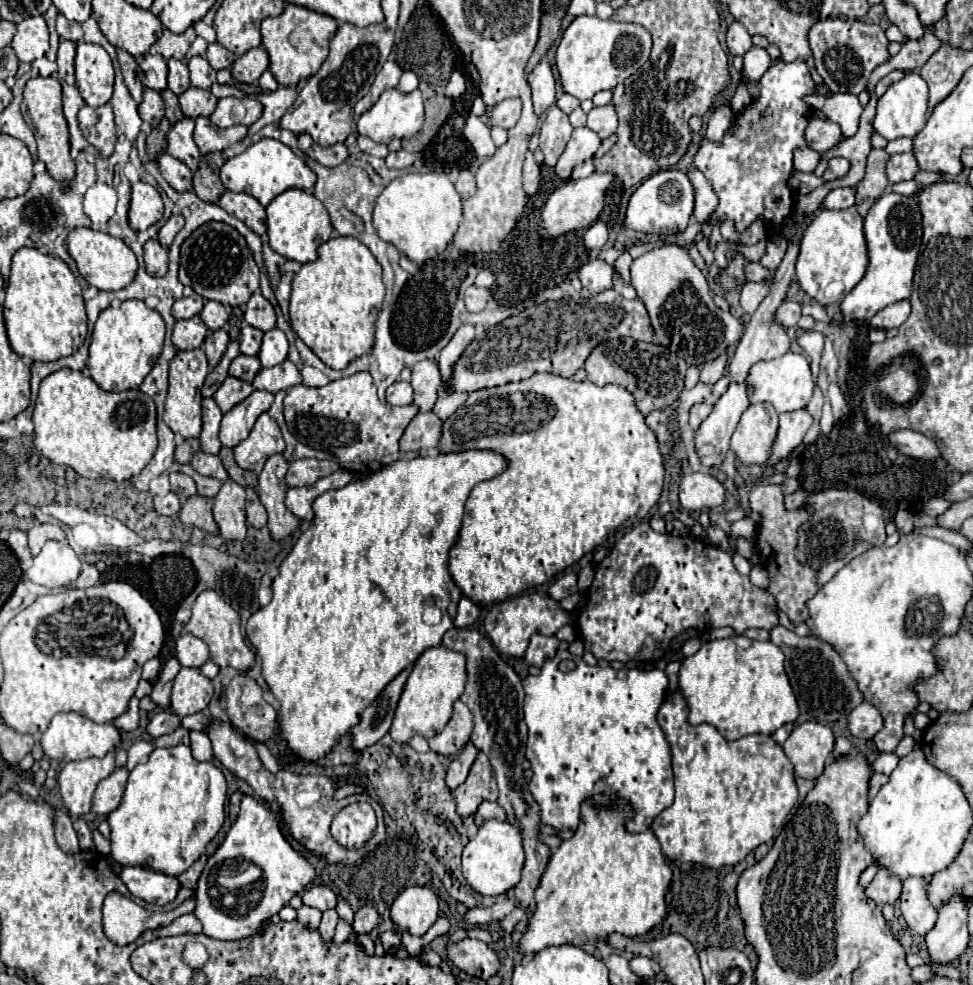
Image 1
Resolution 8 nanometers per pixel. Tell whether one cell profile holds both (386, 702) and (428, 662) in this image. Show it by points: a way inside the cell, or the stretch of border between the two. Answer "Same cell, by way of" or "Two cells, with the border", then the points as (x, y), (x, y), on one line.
Two cells, with the border (389, 732), (393, 722), (396, 706), (400, 701), (402, 690), (406, 685), (407, 677), (410, 675), (413, 665)

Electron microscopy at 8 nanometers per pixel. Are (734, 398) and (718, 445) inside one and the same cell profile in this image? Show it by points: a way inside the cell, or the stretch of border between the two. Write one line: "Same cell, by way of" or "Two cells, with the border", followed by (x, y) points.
Same cell, by way of (723, 427)

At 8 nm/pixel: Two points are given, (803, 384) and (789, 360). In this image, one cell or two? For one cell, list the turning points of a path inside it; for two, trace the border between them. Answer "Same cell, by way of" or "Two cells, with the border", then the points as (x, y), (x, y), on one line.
Same cell, by way of (799, 372)

